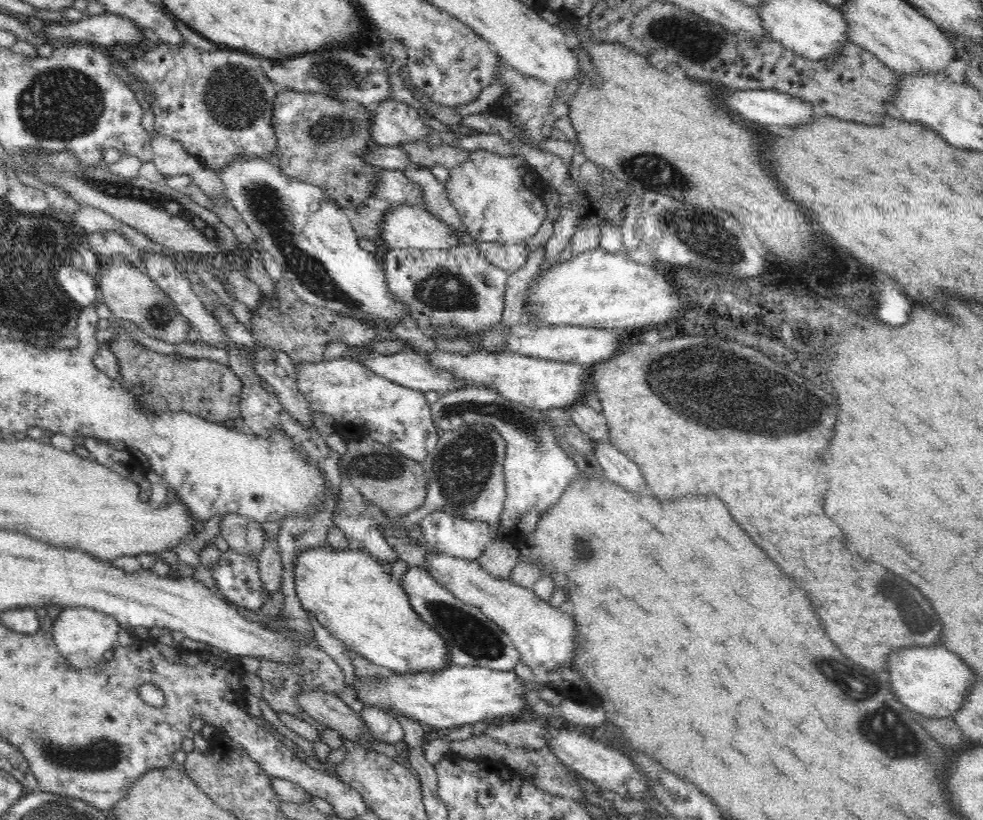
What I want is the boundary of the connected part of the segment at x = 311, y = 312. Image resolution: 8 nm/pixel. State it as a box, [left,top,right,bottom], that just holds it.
[249,280,386,363]

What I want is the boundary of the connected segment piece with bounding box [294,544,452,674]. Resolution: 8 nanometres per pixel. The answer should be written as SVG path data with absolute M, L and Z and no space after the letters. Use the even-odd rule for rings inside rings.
M327 544L324 547L320 548L306 548L306 550L302 550L300 554L298 554L298 558L296 558L295 562L295 591L300 599L301 605L304 607L304 610L308 610L316 620L322 626L325 626L329 631L329 634L341 640L341 644L346 646L349 650L353 650L354 652L360 653L364 658L370 660L374 665L381 666L385 669L385 671L390 671L392 673L404 674L404 673L421 673L421 672L434 672L441 671L446 667L449 667L451 662L449 661L448 649L446 648L446 641L438 634L435 630L432 630L428 624L426 624L421 618L419 614L416 614L416 611L412 608L408 597L406 596L406 592L402 588L400 581L394 581L382 569L378 563L376 563L377 558L370 556L366 550L362 551L361 549L354 551L339 551L334 550L331 546Z

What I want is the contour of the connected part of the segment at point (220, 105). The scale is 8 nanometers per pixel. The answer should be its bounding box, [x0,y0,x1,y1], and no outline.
[142,42,279,169]

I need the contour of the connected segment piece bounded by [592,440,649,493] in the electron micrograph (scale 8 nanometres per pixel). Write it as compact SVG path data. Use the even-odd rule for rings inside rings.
M602 440L595 441L595 455L600 466L605 470L605 476L614 481L618 486L632 493L649 492L648 483L642 478L641 470L635 462L632 462L621 450L618 450L612 443Z

